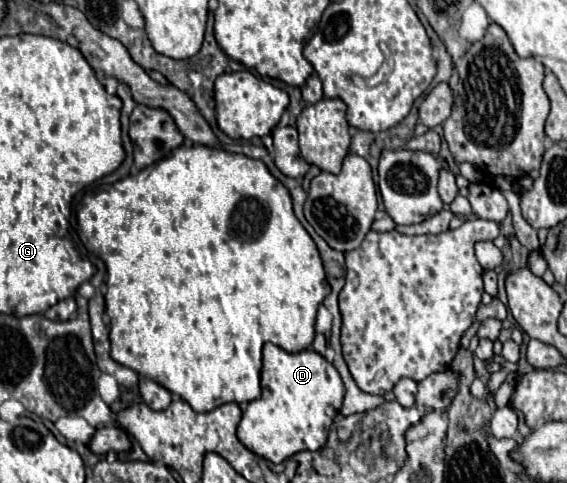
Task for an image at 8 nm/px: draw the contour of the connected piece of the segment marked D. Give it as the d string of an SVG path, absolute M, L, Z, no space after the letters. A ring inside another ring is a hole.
M267 342L263 346L261 390L261 398L249 402L237 426L239 440L251 452L279 464L301 450L319 450L327 442L333 412L337 414L341 408L345 390L339 372L321 354L315 350L291 354ZM333 406L335 410L331 412Z

